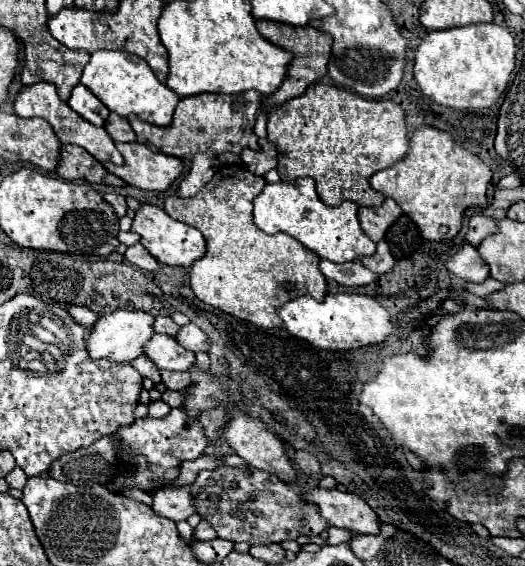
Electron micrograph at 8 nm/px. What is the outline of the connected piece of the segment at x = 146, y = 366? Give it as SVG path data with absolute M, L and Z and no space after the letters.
M140 356L140 358L136 358L136 360L132 360L130 362L144 378L150 378L154 384L160 384L162 382L162 376L160 376L160 370L156 368L156 364L150 360L150 358L146 358L146 356Z

